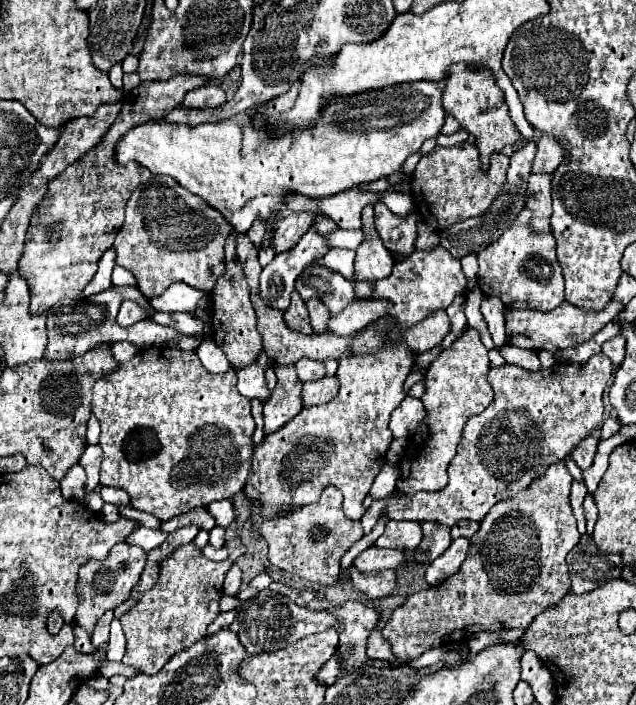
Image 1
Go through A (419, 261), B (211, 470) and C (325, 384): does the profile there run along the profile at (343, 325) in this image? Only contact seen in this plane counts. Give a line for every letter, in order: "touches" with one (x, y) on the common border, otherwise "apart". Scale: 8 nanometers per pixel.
A: touches (386, 299)
B: apart
C: apart

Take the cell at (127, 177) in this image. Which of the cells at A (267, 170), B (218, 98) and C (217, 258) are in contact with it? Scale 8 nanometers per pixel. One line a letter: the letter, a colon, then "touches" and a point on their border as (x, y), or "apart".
A: touches (115, 147)
B: touches (194, 90)
C: touches (124, 214)

